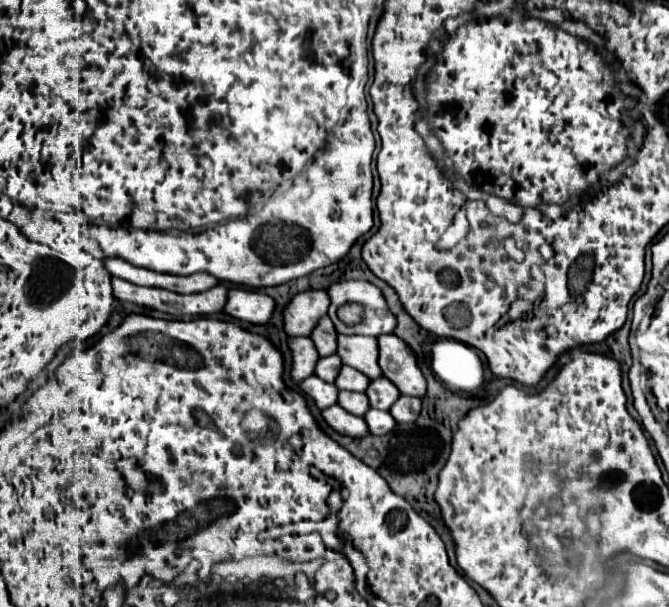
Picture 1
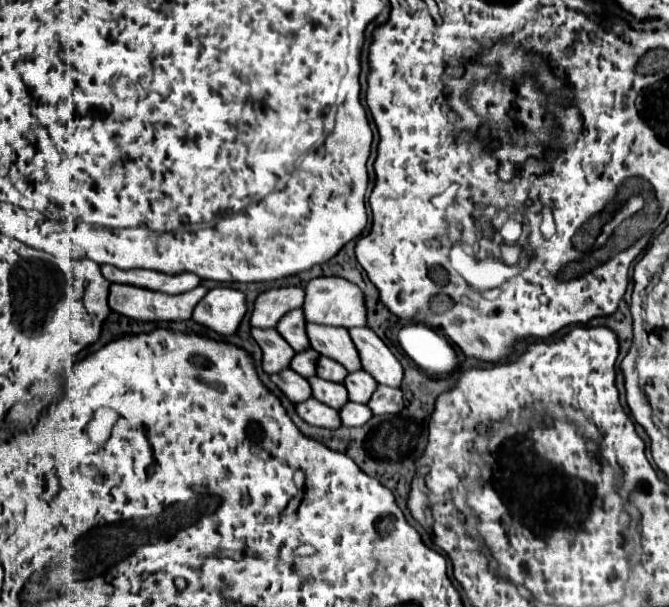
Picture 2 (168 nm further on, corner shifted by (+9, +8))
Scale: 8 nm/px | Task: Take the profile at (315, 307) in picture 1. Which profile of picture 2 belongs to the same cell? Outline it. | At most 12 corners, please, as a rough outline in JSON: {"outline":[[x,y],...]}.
{"outline":[[300,286],[262,292],[250,326],[274,328],[278,320],[300,308]]}

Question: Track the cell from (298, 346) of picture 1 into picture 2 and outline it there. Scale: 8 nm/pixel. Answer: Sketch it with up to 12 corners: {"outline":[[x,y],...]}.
{"outline":[[250,328],[262,348],[262,370],[276,374],[296,352],[274,328]]}

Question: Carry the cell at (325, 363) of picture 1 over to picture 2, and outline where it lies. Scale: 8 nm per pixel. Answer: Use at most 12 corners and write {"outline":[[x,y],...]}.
{"outline":[[310,348],[298,352],[290,368],[300,376],[316,374],[318,354]]}

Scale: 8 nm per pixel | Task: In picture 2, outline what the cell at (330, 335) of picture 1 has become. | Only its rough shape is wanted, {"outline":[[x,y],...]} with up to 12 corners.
{"outline":[[300,308],[276,324],[296,352],[308,348],[306,322]]}

